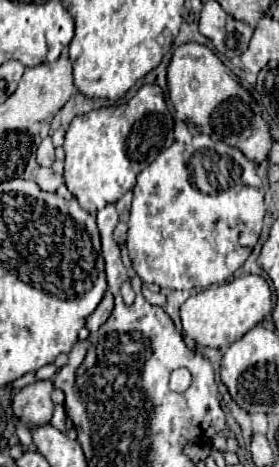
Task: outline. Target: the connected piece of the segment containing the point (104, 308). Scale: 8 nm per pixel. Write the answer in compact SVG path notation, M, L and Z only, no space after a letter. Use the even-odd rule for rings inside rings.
M106 293L106 297L100 301L98 309L94 309L94 313L86 319L88 331L98 331L100 325L104 325L104 321L110 317L112 309L114 309L114 297L110 293Z

